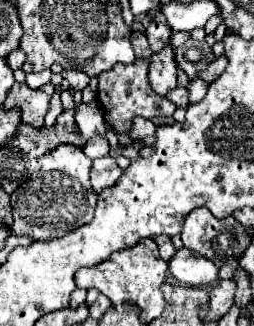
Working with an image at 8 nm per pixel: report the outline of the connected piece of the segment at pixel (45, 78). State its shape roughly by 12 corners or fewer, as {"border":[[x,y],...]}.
{"border":[[50,71],[28,73],[26,85],[40,89],[50,81]]}

